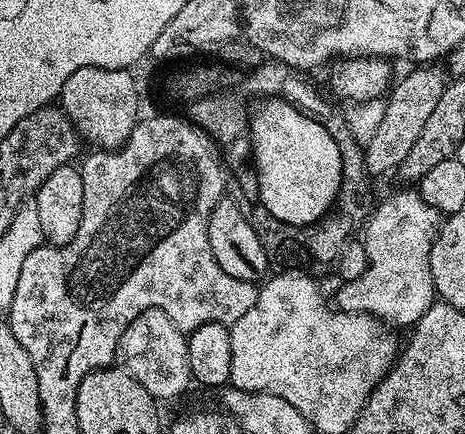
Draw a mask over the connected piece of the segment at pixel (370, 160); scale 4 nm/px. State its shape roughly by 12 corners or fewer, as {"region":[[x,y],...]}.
{"region":[[428,63],[391,86],[363,146],[372,175],[395,174],[444,90]]}

